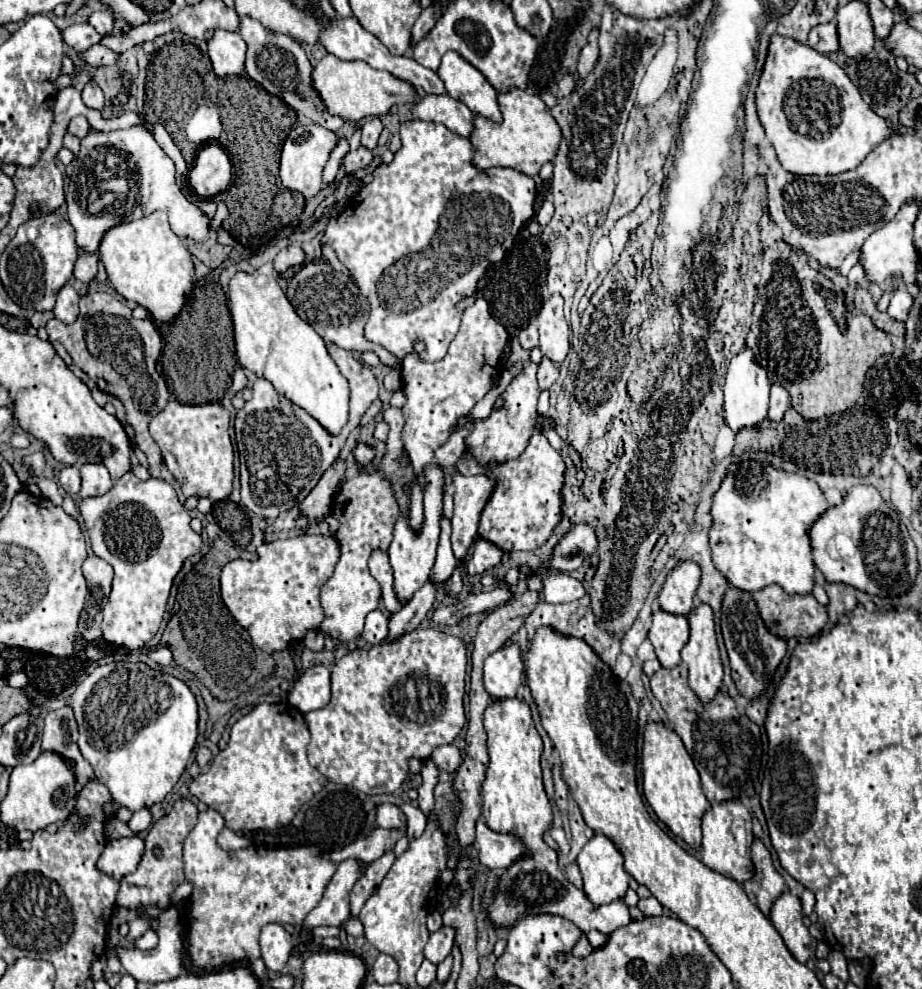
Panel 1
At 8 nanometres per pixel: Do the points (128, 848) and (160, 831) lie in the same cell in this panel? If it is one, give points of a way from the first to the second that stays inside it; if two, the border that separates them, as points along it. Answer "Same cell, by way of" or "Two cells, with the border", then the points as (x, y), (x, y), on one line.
Two cells, with the border (120, 882), (126, 875), (134, 873), (134, 871), (138, 868), (139, 862), (142, 860), (143, 850), (145, 850), (145, 843), (143, 837)

